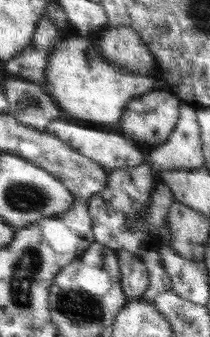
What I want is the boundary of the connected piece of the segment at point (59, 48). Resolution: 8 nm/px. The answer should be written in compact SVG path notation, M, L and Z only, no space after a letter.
M67 37L60 39L55 45L53 53L47 59L45 69L44 89L51 95L57 107L73 119L79 121L93 121L93 123L119 123L121 114L133 98L164 89L164 83L156 81L146 74L134 74L123 71L119 66L109 62L105 56L95 48L90 37Z

